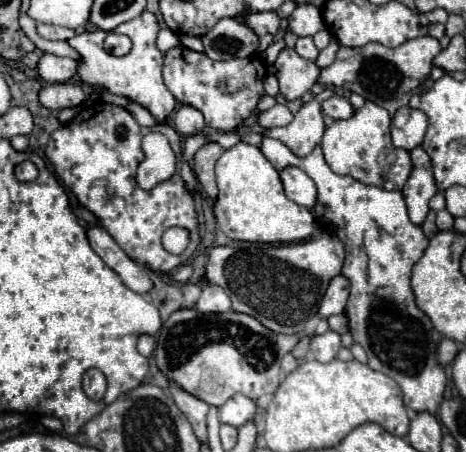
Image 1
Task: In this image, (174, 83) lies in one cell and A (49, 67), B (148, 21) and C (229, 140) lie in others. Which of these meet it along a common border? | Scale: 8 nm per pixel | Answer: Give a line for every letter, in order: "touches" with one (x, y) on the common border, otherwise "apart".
A: apart
B: touches (164, 82)
C: touches (223, 131)

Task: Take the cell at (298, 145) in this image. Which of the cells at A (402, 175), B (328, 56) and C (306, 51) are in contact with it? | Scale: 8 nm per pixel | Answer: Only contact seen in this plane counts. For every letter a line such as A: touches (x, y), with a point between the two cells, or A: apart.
A: touches (323, 134)
B: apart
C: apart

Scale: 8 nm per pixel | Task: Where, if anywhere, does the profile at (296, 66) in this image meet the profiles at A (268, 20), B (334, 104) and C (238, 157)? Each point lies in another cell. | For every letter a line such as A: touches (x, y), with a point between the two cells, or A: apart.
A: apart
B: apart
C: apart

